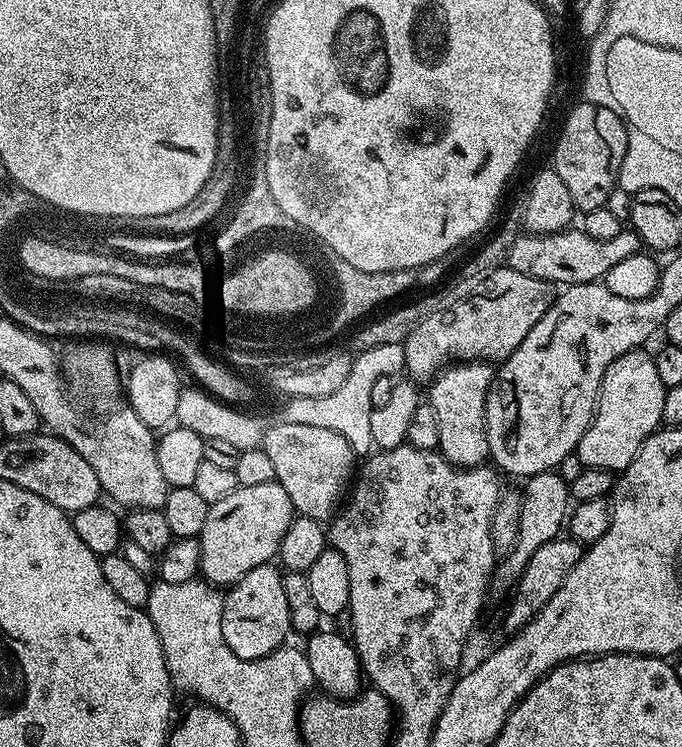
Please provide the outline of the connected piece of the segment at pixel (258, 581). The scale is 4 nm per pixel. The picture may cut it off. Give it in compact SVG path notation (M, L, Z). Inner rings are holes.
M275 563L254 566L250 574L246 574L236 584L227 589L224 596L222 614L222 638L226 638L226 646L238 654L238 658L257 660L285 643L284 640L292 632L290 622L290 606L286 602L286 590L282 590L284 577Z

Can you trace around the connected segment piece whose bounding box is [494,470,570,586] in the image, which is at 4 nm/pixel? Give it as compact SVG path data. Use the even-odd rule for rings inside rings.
M559 471L543 472L527 477L522 487L522 522L518 530L516 549L509 556L503 557L502 563L495 569L494 576L509 586L515 585L526 570L534 550L546 546L546 542L557 539L565 531L570 515L570 484L561 478Z

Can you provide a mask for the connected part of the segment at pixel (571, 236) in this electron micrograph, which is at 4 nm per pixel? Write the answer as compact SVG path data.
M565 230L541 236L521 234L508 248L506 264L507 267L518 270L518 274L530 274L530 278L546 280L556 286L595 284L603 281L605 274L617 262L641 251L638 234L631 230L622 230L615 238L609 238L606 242L598 242L598 238L590 238L590 234L579 230Z

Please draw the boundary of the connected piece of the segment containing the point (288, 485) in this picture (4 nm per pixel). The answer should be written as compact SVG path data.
M285 420L279 423L265 429L261 444L274 465L276 480L290 495L292 507L299 515L321 522L331 519L343 503L356 472L353 448L337 431Z

